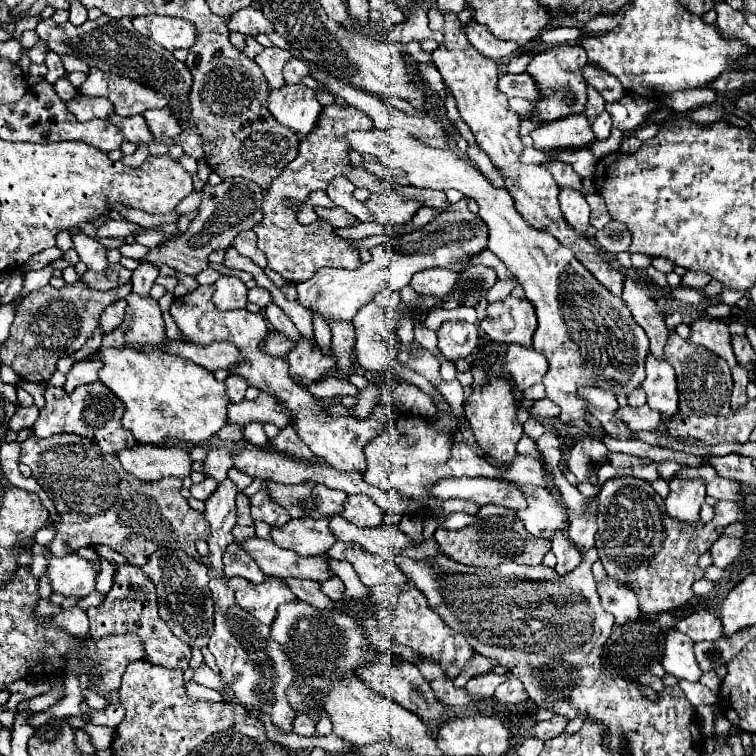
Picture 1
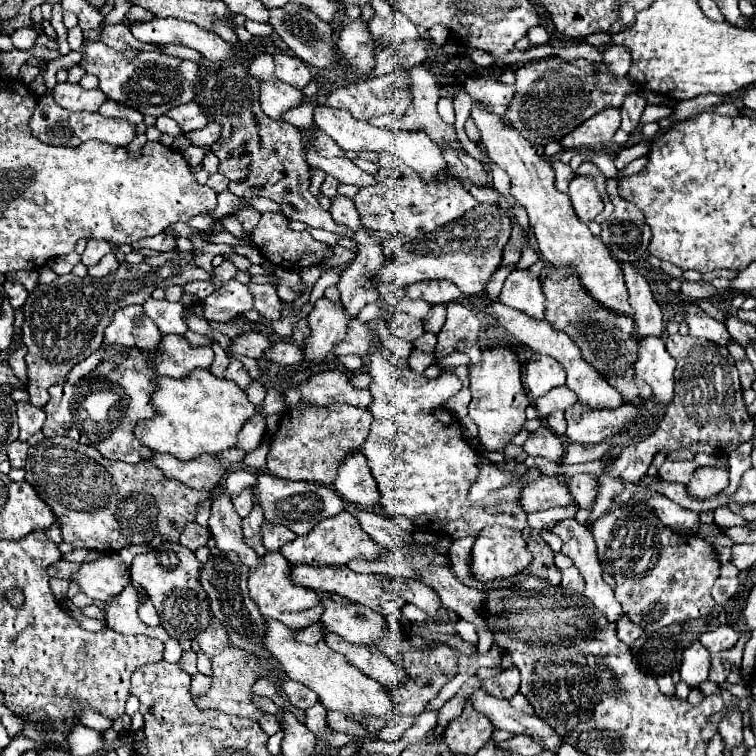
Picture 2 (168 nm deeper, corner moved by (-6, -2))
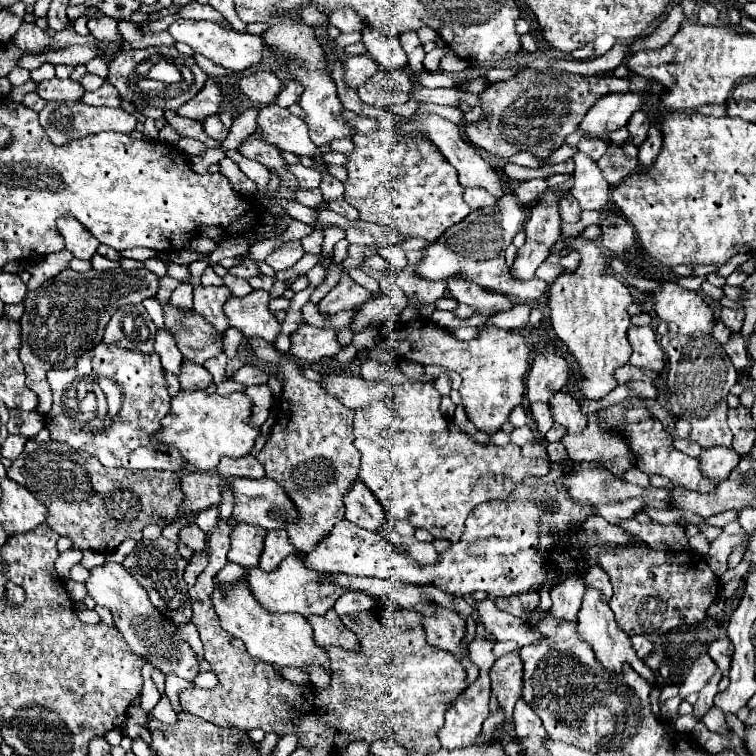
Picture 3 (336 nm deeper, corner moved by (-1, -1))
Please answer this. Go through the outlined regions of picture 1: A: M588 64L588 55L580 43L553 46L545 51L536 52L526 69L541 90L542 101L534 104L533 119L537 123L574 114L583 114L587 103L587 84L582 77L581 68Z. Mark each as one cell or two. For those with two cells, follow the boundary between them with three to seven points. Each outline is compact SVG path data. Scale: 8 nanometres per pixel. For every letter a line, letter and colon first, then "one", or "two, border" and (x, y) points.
A: one

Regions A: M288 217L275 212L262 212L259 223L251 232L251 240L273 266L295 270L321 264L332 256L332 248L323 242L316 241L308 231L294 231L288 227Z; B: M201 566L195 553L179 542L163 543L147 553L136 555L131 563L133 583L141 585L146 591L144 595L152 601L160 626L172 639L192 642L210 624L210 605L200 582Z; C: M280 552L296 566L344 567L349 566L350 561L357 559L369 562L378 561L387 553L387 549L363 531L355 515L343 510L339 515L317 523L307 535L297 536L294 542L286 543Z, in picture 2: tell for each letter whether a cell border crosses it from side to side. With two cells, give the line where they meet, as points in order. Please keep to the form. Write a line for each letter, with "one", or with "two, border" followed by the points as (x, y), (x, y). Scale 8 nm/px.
A: one
B: one
C: one

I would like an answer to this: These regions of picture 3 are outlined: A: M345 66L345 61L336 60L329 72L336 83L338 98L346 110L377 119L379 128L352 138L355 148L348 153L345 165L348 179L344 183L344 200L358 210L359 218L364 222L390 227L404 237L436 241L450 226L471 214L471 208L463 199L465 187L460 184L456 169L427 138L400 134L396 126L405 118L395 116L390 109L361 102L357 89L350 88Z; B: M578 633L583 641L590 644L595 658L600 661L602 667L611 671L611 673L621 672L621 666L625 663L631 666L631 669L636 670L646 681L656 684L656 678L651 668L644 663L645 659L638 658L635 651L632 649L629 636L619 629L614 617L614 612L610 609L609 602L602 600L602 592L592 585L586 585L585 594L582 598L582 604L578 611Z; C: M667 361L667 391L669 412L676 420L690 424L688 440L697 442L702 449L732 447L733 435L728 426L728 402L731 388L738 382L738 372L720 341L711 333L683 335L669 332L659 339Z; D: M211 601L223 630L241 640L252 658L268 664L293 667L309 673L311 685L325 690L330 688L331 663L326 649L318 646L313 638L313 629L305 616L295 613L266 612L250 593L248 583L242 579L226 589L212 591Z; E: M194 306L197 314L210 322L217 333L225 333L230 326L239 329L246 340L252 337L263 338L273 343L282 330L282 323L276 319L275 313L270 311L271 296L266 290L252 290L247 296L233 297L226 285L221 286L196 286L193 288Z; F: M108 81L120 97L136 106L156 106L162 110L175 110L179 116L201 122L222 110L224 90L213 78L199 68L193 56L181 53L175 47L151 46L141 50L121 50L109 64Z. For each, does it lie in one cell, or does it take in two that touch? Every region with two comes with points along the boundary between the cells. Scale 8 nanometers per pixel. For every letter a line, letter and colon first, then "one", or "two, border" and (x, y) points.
A: one
B: one
C: one
D: two, border (309, 672), (313, 666), (318, 666), (330, 675)
E: two, border (233, 297), (230, 297), (222, 306), (226, 320), (230, 325)
F: two, border (210, 78), (197, 93), (175, 110)

